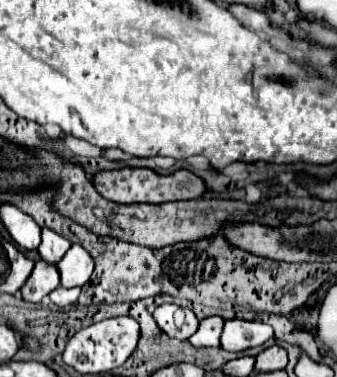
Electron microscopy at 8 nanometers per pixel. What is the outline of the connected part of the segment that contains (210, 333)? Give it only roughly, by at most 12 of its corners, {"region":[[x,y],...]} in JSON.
{"region":[[209,316],[189,338],[193,346],[219,346],[223,318]]}

